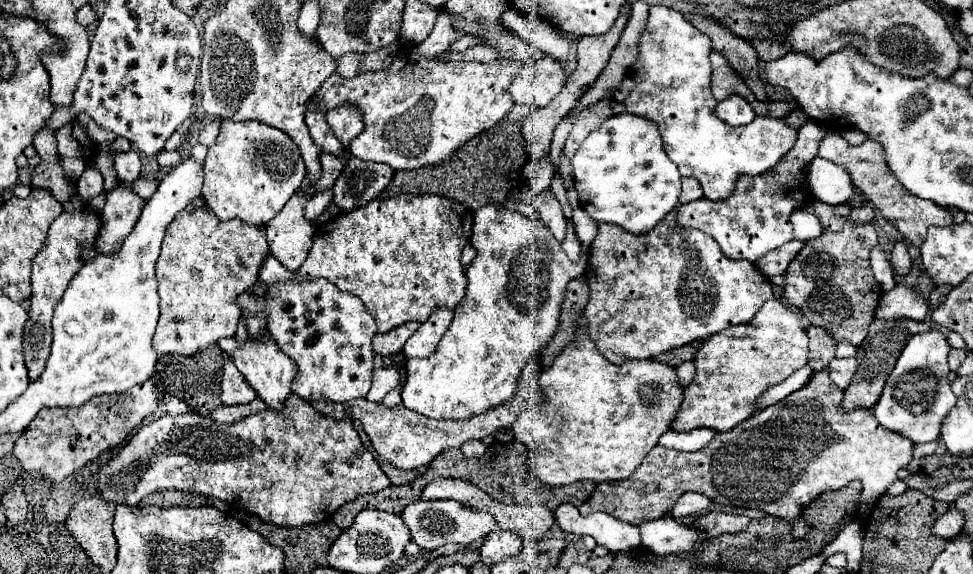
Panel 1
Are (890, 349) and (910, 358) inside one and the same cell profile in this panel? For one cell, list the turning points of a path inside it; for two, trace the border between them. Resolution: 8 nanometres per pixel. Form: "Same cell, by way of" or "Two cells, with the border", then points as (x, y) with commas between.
Two cells, with the border (884, 390), (886, 380), (888, 380), (888, 376), (890, 376), (894, 366), (896, 366), (896, 362), (908, 340), (913, 335), (927, 332), (932, 328)

